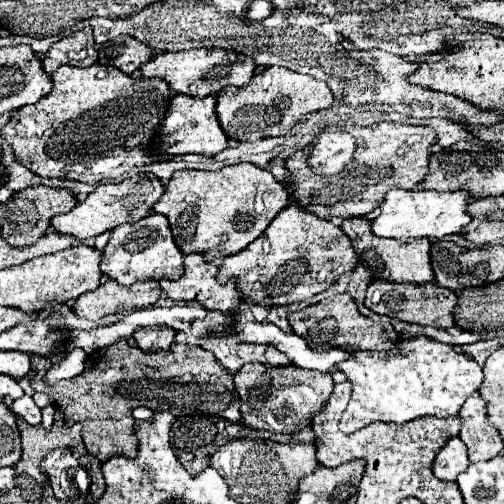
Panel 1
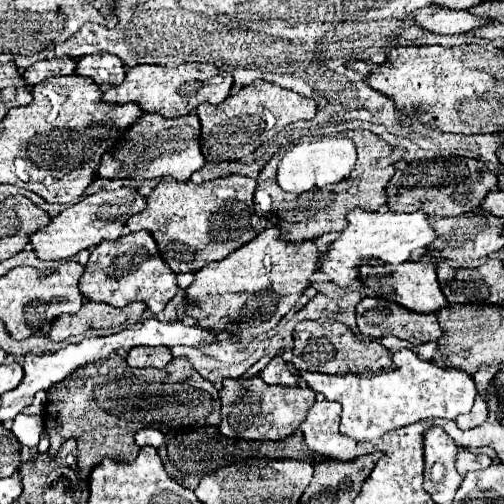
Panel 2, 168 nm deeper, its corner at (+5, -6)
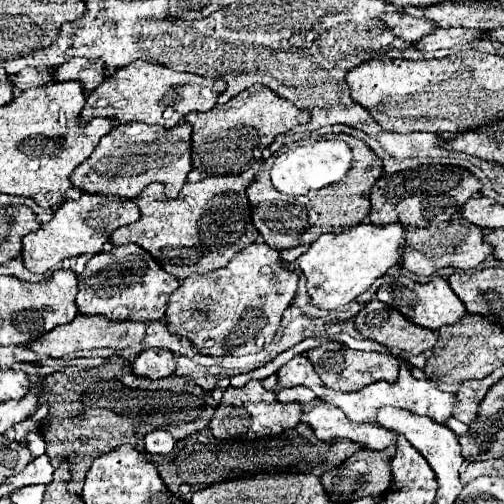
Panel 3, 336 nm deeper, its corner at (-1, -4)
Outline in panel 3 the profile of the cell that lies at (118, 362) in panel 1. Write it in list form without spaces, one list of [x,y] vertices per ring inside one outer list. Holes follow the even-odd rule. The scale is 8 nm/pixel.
[[[112,361],[94,369],[66,367],[52,373],[44,379],[44,393],[38,403],[48,405],[48,415],[40,421],[46,455],[54,467],[68,461],[72,475],[68,491],[74,495],[82,493],[82,483],[94,457],[124,443],[142,451],[146,433],[156,429],[166,429],[176,441],[182,441],[206,429],[216,409],[210,393],[192,383],[190,377],[172,375],[166,379],[144,379],[136,377],[122,361]]]

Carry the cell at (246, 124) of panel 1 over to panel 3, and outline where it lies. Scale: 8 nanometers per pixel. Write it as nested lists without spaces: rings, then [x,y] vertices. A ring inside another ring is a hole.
[[[252,85],[220,107],[206,113],[188,113],[184,121],[192,125],[192,167],[204,175],[226,175],[250,169],[262,159],[262,151],[270,147],[274,137],[308,123],[310,113],[278,97],[264,85]]]

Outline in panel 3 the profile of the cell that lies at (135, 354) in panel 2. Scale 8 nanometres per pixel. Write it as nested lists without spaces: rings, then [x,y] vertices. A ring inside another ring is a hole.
[[[146,349],[132,363],[132,371],[138,377],[164,379],[176,371],[176,357],[164,349]]]

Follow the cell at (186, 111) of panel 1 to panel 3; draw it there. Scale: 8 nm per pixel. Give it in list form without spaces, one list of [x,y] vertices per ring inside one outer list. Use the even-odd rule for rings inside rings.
[[[180,121],[172,129],[162,129],[160,125],[146,123],[116,123],[114,129],[100,139],[92,157],[84,161],[72,173],[72,185],[82,193],[90,195],[116,195],[124,199],[134,199],[146,185],[162,183],[166,197],[178,195],[186,183],[186,175],[192,171],[190,161],[192,151],[192,129],[188,123]]]

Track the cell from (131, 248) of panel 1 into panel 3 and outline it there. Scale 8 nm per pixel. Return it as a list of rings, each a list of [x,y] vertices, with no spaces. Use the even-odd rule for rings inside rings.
[[[120,245],[108,253],[94,255],[82,275],[78,275],[76,307],[82,315],[102,315],[108,321],[160,321],[168,307],[168,297],[178,289],[176,277],[166,273],[138,245]]]

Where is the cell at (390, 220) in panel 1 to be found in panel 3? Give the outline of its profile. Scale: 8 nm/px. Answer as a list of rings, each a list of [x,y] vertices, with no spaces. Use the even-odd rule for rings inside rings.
[[[360,223],[354,229],[340,235],[320,235],[306,253],[292,261],[306,275],[306,291],[310,303],[324,309],[336,311],[362,295],[378,277],[382,277],[390,267],[400,263],[400,251],[404,247],[404,225],[372,225]]]

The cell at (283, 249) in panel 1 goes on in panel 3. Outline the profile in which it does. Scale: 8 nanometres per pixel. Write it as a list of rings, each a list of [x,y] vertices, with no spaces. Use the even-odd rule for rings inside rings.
[[[252,243],[242,249],[226,267],[212,271],[208,275],[192,275],[182,281],[182,285],[168,297],[166,309],[166,325],[168,331],[188,339],[198,353],[210,357],[224,357],[224,355],[248,355],[258,353],[274,339],[274,333],[280,325],[282,313],[290,307],[292,297],[296,295],[298,275],[292,273],[280,261],[280,251],[270,249],[266,243]]]

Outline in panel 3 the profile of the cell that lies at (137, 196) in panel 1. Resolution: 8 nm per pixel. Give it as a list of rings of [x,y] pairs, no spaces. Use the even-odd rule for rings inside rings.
[[[82,193],[78,199],[66,199],[54,211],[54,217],[48,223],[42,223],[38,231],[28,233],[22,241],[22,261],[30,273],[44,275],[50,269],[58,267],[64,259],[76,255],[96,255],[102,251],[102,245],[108,237],[122,225],[134,223],[140,217],[140,211],[132,199],[104,197]]]

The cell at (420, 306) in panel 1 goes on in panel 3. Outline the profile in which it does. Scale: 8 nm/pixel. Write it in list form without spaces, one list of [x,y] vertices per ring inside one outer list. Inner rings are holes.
[[[372,299],[370,303],[366,303],[362,307],[362,311],[356,315],[354,319],[354,325],[356,329],[360,331],[360,335],[364,339],[370,339],[370,341],[376,341],[388,349],[400,349],[400,351],[406,351],[410,355],[420,355],[420,353],[426,353],[430,351],[436,341],[438,341],[438,333],[436,331],[428,331],[428,329],[422,329],[422,327],[416,327],[414,323],[410,323],[402,313],[398,313],[396,309],[388,307],[386,303],[378,301],[378,299]]]

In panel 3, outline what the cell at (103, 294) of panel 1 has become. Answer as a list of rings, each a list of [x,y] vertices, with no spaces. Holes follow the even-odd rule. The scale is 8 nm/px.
[[[78,315],[68,325],[58,325],[56,329],[52,329],[52,333],[46,333],[44,337],[28,343],[26,347],[32,349],[38,355],[46,355],[46,357],[52,357],[52,359],[62,359],[62,357],[72,359],[72,353],[78,353],[78,351],[88,351],[88,349],[96,349],[96,347],[126,349],[130,345],[144,343],[144,339],[146,339],[146,325],[144,323],[136,323],[136,321],[110,323],[104,317],[84,317],[84,315]]]

